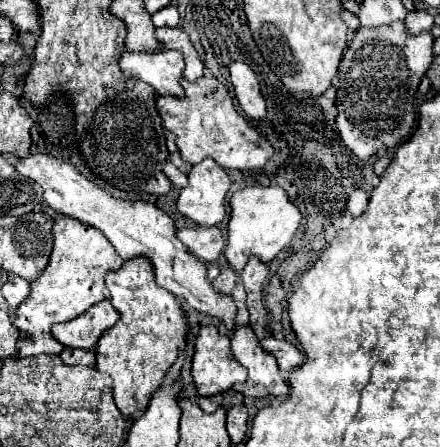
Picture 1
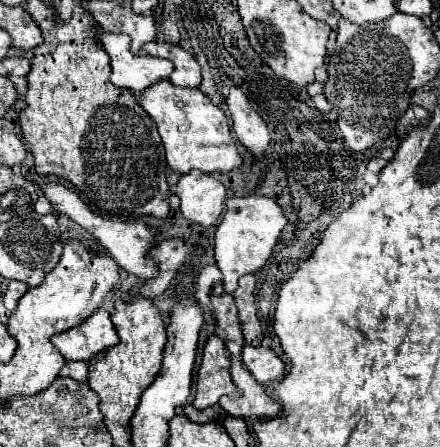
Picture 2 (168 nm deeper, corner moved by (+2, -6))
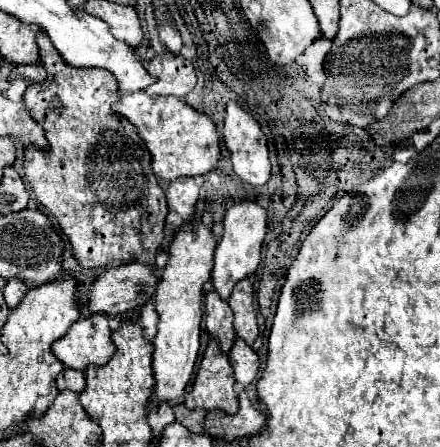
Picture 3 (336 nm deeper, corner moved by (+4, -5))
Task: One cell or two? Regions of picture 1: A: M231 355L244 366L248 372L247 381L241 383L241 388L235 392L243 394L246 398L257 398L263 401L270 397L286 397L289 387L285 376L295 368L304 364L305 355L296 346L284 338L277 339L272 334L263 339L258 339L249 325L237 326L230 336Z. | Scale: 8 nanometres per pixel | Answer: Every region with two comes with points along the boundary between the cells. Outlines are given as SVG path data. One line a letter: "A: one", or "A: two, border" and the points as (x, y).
A: two, border (260, 339), (258, 343), (274, 358), (278, 369), (285, 375)

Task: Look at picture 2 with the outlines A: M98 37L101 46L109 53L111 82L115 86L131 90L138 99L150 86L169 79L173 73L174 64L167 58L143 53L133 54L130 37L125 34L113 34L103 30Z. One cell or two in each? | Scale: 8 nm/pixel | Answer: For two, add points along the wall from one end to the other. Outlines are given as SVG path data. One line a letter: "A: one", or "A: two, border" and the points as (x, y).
A: one

